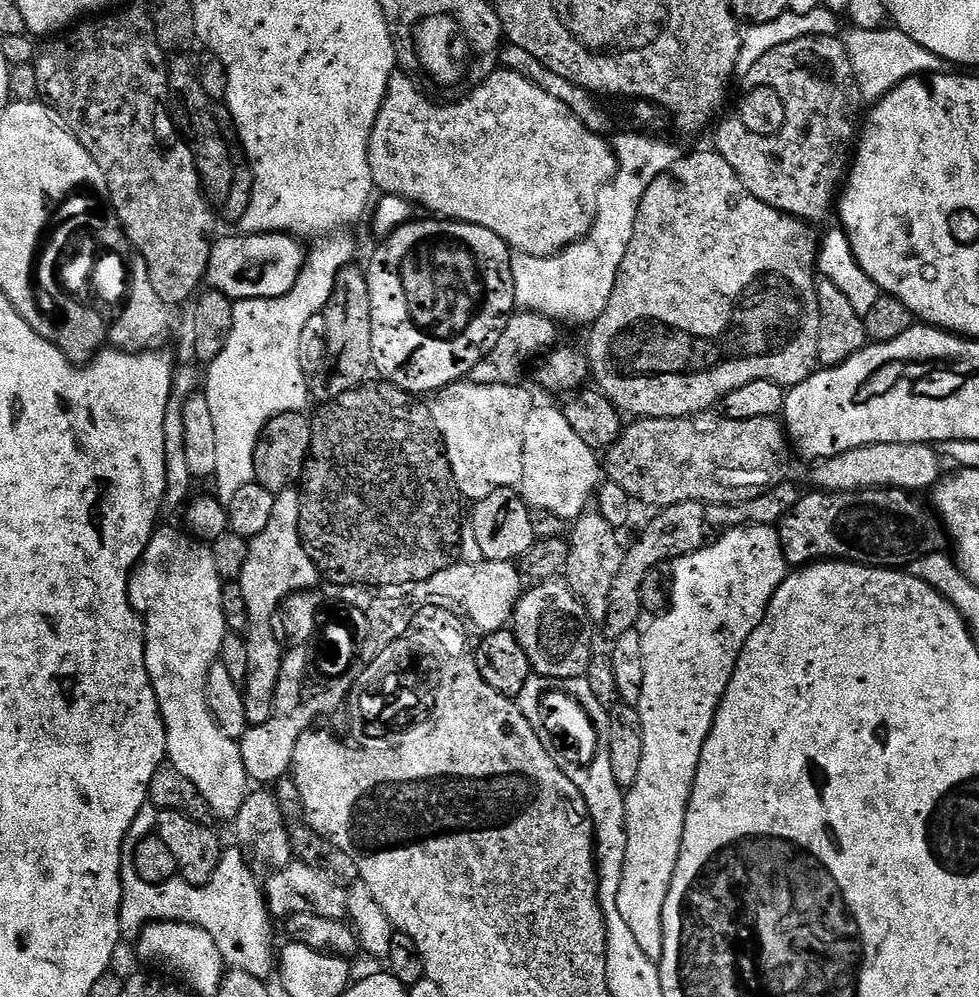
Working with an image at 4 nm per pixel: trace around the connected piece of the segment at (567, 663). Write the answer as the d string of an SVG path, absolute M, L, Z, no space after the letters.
M553 578L533 583L521 595L512 614L510 628L522 650L526 650L533 673L553 682L564 682L560 680L576 680L579 676L581 679L588 671L588 663L594 655L592 644L588 641L588 624L590 618L570 590L568 581Z

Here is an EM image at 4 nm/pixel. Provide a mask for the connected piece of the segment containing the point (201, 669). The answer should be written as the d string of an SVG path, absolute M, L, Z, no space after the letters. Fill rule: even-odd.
M157 527L152 540L146 546L144 556L140 559L132 572L132 577L128 580L128 600L132 603L132 607L137 612L146 617L144 626L144 649L146 650L146 670L150 674L150 682L154 686L154 694L158 698L158 706L160 713L164 719L166 726L166 742L168 743L167 759L170 761L171 767L178 770L178 774L186 774L186 778L190 778L190 782L194 782L194 786L198 786L198 790L202 794L202 798L206 798L206 802L210 806L213 817L235 821L238 810L242 810L242 802L248 797L250 791L250 781L246 774L246 766L242 762L242 754L237 741L230 739L226 734L222 734L220 727L216 725L216 720L212 716L211 710L208 709L206 702L206 678L210 674L210 666L217 663L220 659L220 647L222 646L222 638L228 632L228 623L224 621L222 614L222 590L224 584L221 581L218 570L214 566L214 554L211 547L207 543L201 542L193 538L187 531L179 532L176 528Z

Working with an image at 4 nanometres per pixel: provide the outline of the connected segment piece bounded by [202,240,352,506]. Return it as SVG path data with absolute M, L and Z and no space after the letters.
M328 240L321 248L307 253L304 269L300 271L298 282L282 298L269 300L238 300L234 303L234 326L230 338L226 338L224 352L218 354L207 365L206 379L202 384L202 394L209 400L211 416L214 418L215 437L218 446L218 468L214 477L216 489L214 495L223 505L228 505L237 490L254 483L254 450L258 438L266 425L278 414L304 412L310 404L310 380L304 377L304 360L300 357L300 339L304 336L304 327L312 319L319 317L328 305L330 294L334 290L336 276L349 267L352 252L344 240Z

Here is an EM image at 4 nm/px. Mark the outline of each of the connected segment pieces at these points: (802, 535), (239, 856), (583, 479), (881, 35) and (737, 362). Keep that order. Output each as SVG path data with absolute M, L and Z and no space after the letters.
M867 488L861 492L825 492L823 490L812 490L801 495L800 501L794 506L794 510L790 510L790 514L786 514L778 525L778 542L784 551L784 560L790 566L807 566L817 562L831 562L834 560L843 560L850 564L866 564L870 568L894 568L897 570L907 569L914 562L918 562L918 558L926 558L926 554L934 554L935 552L943 552L949 547L950 541L948 533L945 532L943 524L940 523L939 516L927 503L920 501L919 495L903 492L900 488Z
M151 802L144 804L142 810L138 810L138 818L134 818L134 826L130 826L124 839L122 846L122 902L120 903L121 937L125 941L135 942L139 940L140 933L149 924L161 924L162 922L193 924L206 930L206 934L210 934L210 938L214 938L214 942L218 942L218 950L229 969L237 968L246 974L254 974L254 978L267 981L271 972L273 975L274 965L278 960L278 944L276 948L275 942L272 941L274 917L268 910L267 902L264 901L264 889L261 881L259 879L256 881L255 874L257 875L257 873L248 857L240 851L239 847L225 847L220 858L220 868L209 884L197 886L187 884L185 880L179 878L167 880L164 884L142 882L142 878L138 878L138 870L134 870L134 850L138 850L138 842L142 842L142 838L153 835L157 815L158 809L155 804Z
M533 407L530 418L526 418L522 478L518 485L528 507L548 510L558 518L575 521L589 507L601 480L602 464L597 453L574 434L563 411L559 407Z
M885 26L878 30L849 27L847 31L848 33L843 33L842 39L846 54L850 58L850 66L854 70L854 78L858 82L861 101L878 101L903 80L945 71L945 60L918 46L914 38L910 38L895 26Z
M709 150L709 152L692 152L689 156L688 153L681 155L680 160L674 162L672 169L669 172L664 172L658 178L654 178L654 182L650 182L650 190L646 190L646 194L642 194L640 205L638 206L638 218L634 222L634 234L630 238L630 246L626 246L626 258L622 258L622 266L618 270L618 278L614 282L614 294L610 294L610 302L606 302L606 310L602 310L602 314L598 317L595 324L591 325L589 332L592 333L588 336L586 355L591 379L593 381L596 379L595 387L609 402L619 408L621 413L628 415L629 412L632 418L677 419L680 416L707 413L709 410L715 409L723 401L724 396L730 394L730 390L738 390L738 386L746 386L746 382L765 380L766 382L780 384L786 390L793 388L795 384L806 382L806 378L810 378L813 372L817 371L820 364L820 359L818 358L820 307L818 306L818 296L816 294L818 283L818 240L817 237L812 237L812 232L808 228L811 227L805 221L798 219L796 216L787 216L784 212L774 210L774 206L766 206L766 202L754 198L754 194L750 194L750 190L746 190L744 183L736 176L734 166L730 166L730 162L726 162L726 158L722 158L719 152Z

